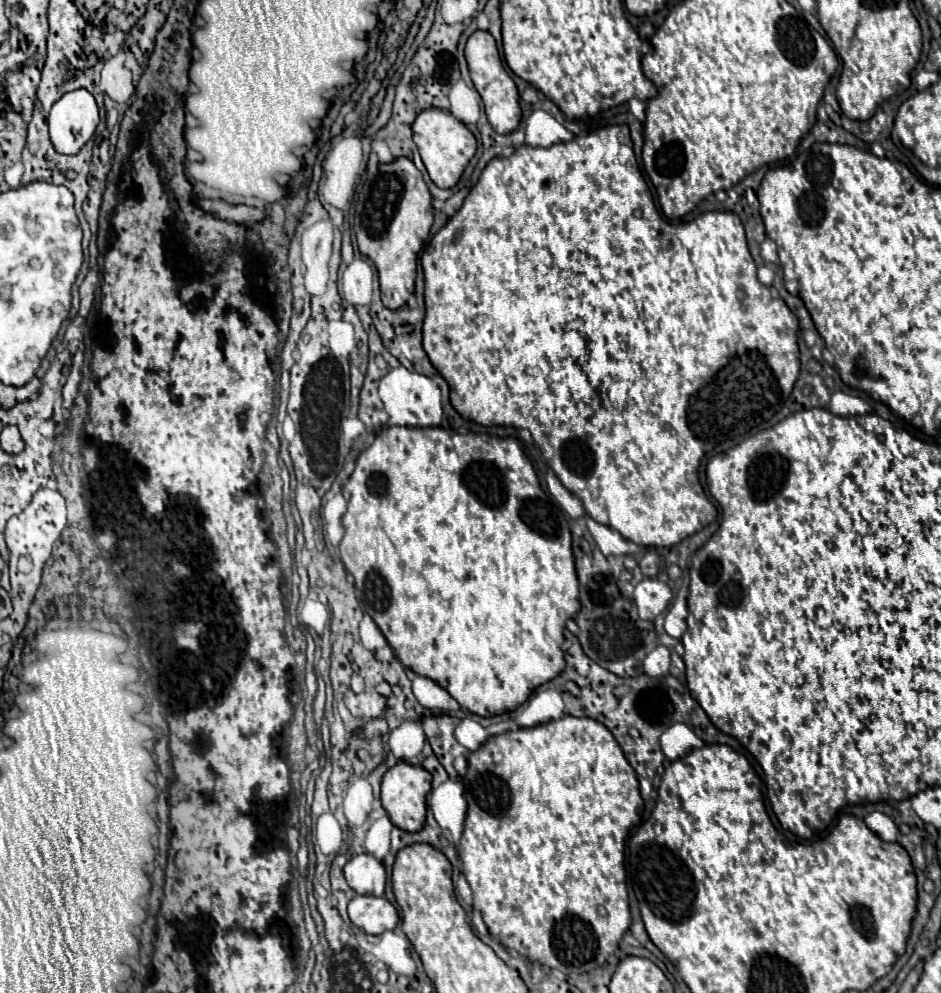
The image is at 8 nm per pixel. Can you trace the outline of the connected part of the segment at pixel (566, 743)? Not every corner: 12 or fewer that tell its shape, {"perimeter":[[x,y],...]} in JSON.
{"perimeter":[[565,716],[469,756],[463,874],[565,976],[631,926],[637,774]]}

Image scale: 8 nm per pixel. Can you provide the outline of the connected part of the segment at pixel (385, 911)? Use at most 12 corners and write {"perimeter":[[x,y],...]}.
{"perimeter":[[359,894],[349,918],[365,934],[393,930],[399,914],[387,898]]}

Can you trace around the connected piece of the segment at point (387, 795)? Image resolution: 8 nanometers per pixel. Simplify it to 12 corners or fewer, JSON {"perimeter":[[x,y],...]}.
{"perimeter":[[399,762],[381,782],[391,822],[407,832],[425,824],[431,774]]}

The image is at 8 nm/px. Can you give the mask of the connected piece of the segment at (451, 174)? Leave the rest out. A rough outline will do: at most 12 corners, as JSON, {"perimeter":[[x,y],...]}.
{"perimeter":[[423,110],[413,142],[439,188],[453,188],[477,140],[451,112]]}

